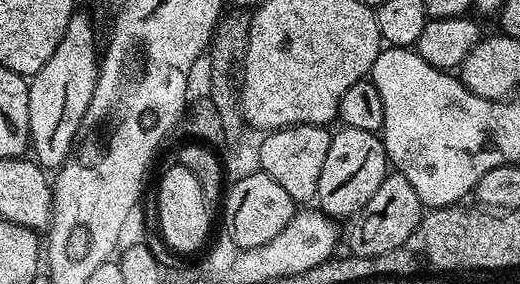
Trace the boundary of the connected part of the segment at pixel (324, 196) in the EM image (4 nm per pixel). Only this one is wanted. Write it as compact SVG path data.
M341 127L332 132L333 140L327 149L327 158L319 172L316 206L334 220L342 221L348 215L356 216L371 201L375 189L385 180L387 160L385 144L380 134L367 129Z

